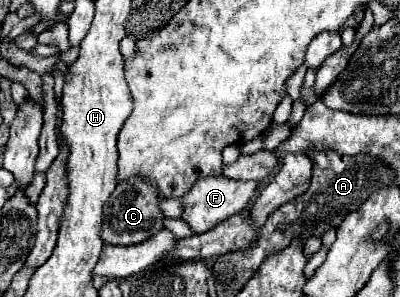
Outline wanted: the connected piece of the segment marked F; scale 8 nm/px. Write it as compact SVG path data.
M224 174L198 180L192 186L192 190L188 194L184 194L184 198L182 198L182 202L184 202L182 220L186 220L194 232L206 232L206 230L214 228L216 224L220 224L222 220L226 220L228 216L242 212L246 208L246 204L254 198L256 188L258 188L256 180L234 180L234 178L226 178Z

